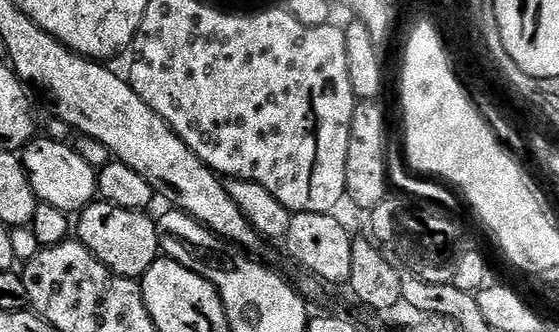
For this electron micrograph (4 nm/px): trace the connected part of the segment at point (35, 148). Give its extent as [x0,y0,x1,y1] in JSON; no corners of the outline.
[21,138,98,214]

